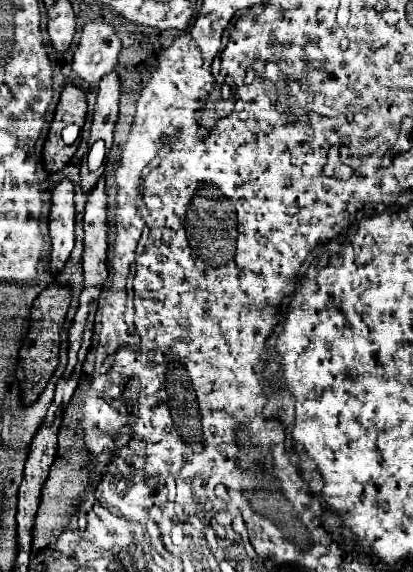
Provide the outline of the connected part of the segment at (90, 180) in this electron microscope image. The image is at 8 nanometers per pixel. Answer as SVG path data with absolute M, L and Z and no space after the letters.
M87 158L81 160L81 190L83 190L83 194L89 194L97 186L97 180L101 178L101 174L103 174L103 168L99 168L97 172L89 172Z

